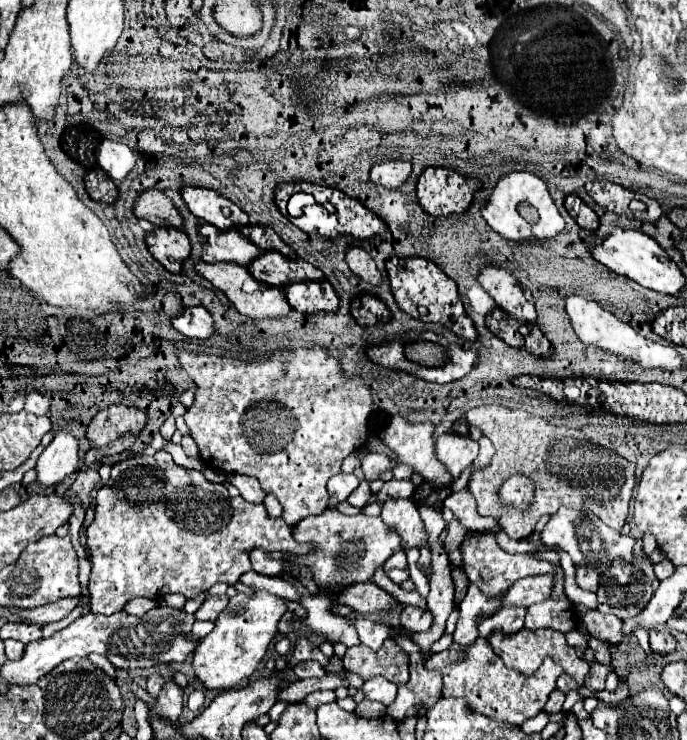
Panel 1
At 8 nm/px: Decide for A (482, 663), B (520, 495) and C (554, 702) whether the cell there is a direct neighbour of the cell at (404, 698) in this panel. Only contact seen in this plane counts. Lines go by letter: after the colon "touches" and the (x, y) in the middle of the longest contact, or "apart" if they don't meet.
A: touches (436, 671)
B: apart
C: apart

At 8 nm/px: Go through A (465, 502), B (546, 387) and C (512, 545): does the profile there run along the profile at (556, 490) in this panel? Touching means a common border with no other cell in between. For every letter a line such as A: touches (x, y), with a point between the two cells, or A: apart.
A: touches (477, 511)
B: touches (547, 396)
C: touches (509, 536)

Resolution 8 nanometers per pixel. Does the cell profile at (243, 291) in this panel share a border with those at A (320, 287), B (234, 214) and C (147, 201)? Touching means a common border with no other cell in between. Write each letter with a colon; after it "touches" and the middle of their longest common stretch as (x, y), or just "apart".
A: touches (287, 299)
B: apart
C: apart

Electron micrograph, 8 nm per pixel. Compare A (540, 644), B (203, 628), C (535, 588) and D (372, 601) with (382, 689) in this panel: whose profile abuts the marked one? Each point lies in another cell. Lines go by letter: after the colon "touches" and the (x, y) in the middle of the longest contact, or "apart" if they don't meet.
A: apart
B: apart
C: apart
D: apart

